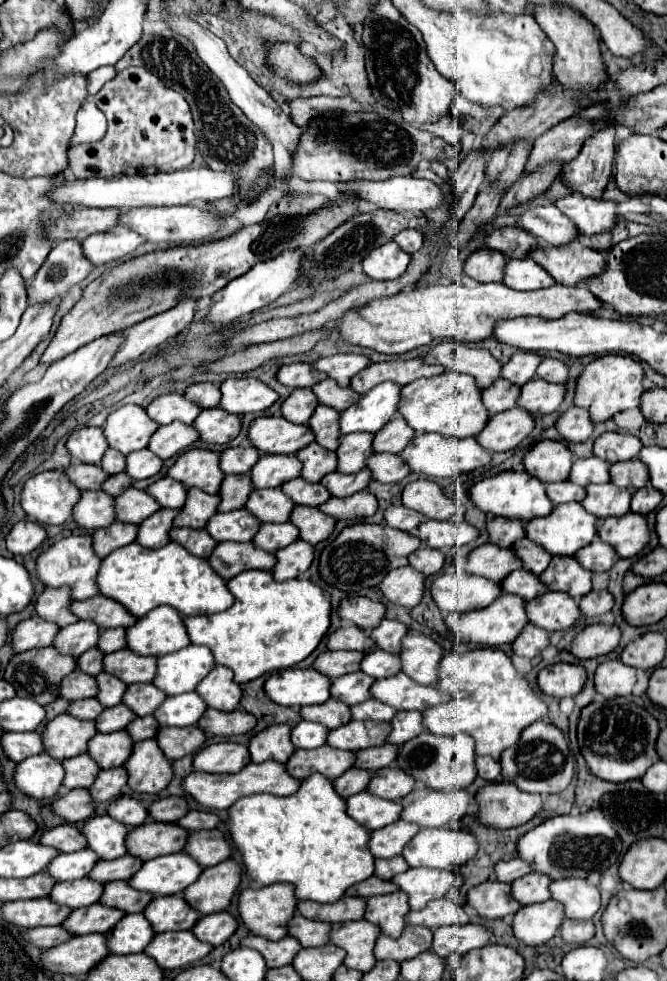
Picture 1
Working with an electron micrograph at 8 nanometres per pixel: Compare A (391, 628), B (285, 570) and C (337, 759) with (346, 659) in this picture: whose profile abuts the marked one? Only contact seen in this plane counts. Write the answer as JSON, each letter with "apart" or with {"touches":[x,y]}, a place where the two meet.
{"A":"apart","B":"apart","C":"apart"}

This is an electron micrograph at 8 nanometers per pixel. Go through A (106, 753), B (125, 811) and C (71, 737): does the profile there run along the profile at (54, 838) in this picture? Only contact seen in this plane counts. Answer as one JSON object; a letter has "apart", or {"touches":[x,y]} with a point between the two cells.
{"A":"apart","B":"apart","C":"apart"}

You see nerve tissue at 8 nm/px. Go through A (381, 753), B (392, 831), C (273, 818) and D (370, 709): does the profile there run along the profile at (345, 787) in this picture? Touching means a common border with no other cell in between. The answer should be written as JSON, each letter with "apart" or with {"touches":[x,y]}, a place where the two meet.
{"A":{"touches":[363,768]},"B":"apart","C":{"touches":[338,792]},"D":"apart"}

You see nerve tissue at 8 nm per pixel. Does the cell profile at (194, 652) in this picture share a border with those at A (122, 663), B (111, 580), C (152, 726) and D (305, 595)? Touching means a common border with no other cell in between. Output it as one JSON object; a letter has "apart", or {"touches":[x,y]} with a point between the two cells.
{"A":{"touches":[157,669]},"B":"apart","C":"apart","D":{"touches":[209,648]}}

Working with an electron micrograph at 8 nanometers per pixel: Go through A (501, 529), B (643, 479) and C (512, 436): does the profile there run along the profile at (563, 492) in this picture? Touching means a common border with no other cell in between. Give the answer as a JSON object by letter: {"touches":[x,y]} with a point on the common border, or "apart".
{"A":"apart","B":"apart","C":"apart"}

